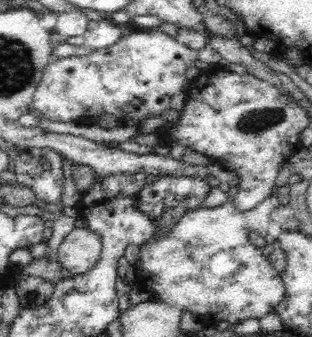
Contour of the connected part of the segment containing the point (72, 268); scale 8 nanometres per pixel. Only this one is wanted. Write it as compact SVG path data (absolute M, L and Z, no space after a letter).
M88 228L73 229L58 247L57 262L69 275L80 275L94 269L101 257L102 243L98 232Z

